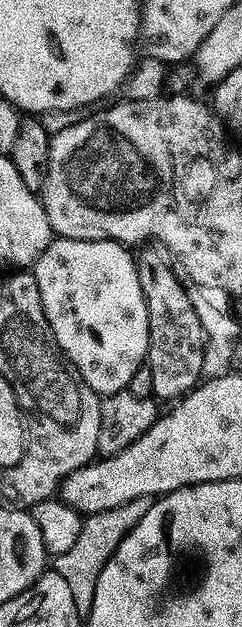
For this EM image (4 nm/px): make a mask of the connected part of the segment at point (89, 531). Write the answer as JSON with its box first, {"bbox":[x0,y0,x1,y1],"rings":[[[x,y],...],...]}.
{"bbox":[54,500,148,606],"rings":[[[147,500],[135,501],[121,509],[106,511],[87,518],[82,527],[82,535],[78,535],[78,543],[74,543],[74,551],[55,558],[54,572],[62,575],[62,579],[66,579],[66,583],[70,583],[70,591],[74,591],[81,606],[91,606],[96,584],[106,563],[116,554],[118,547],[126,539],[130,530],[144,518],[148,506]]]}

